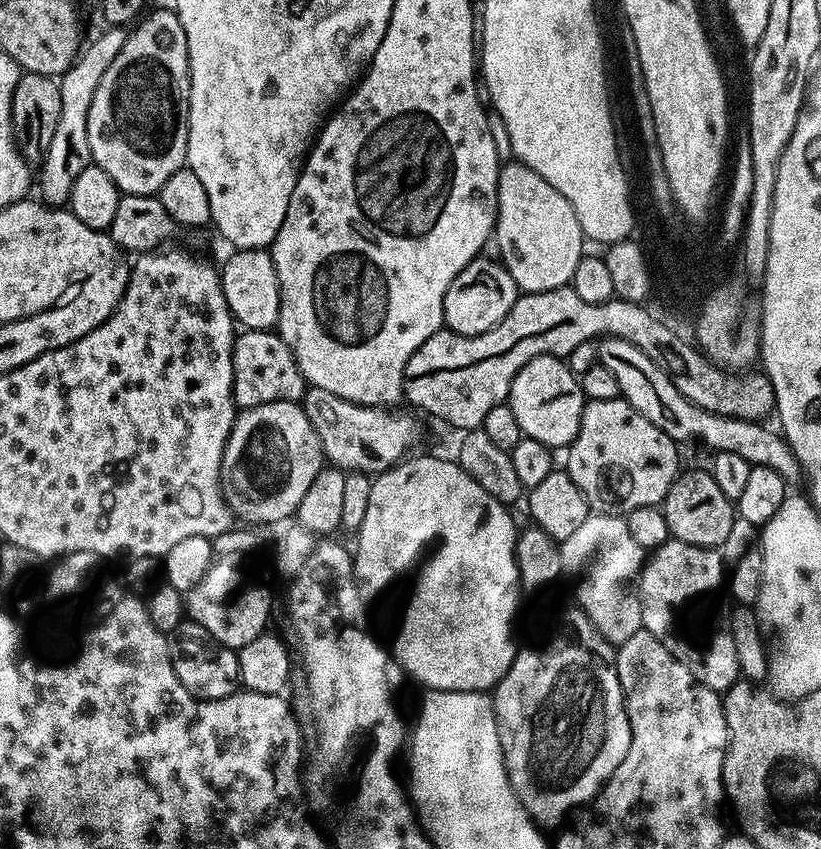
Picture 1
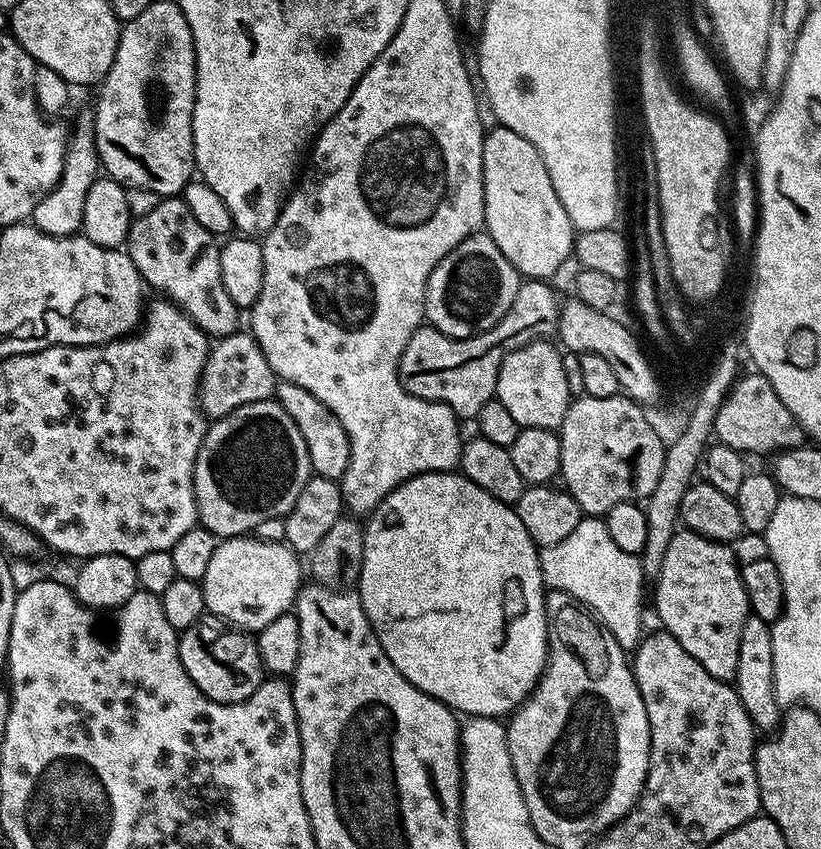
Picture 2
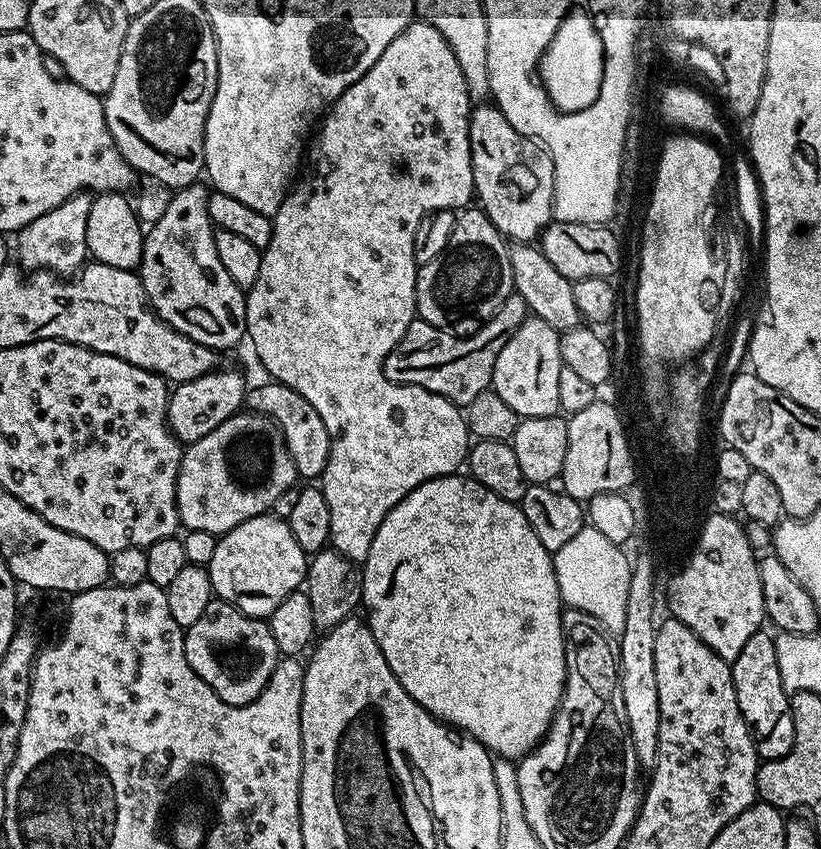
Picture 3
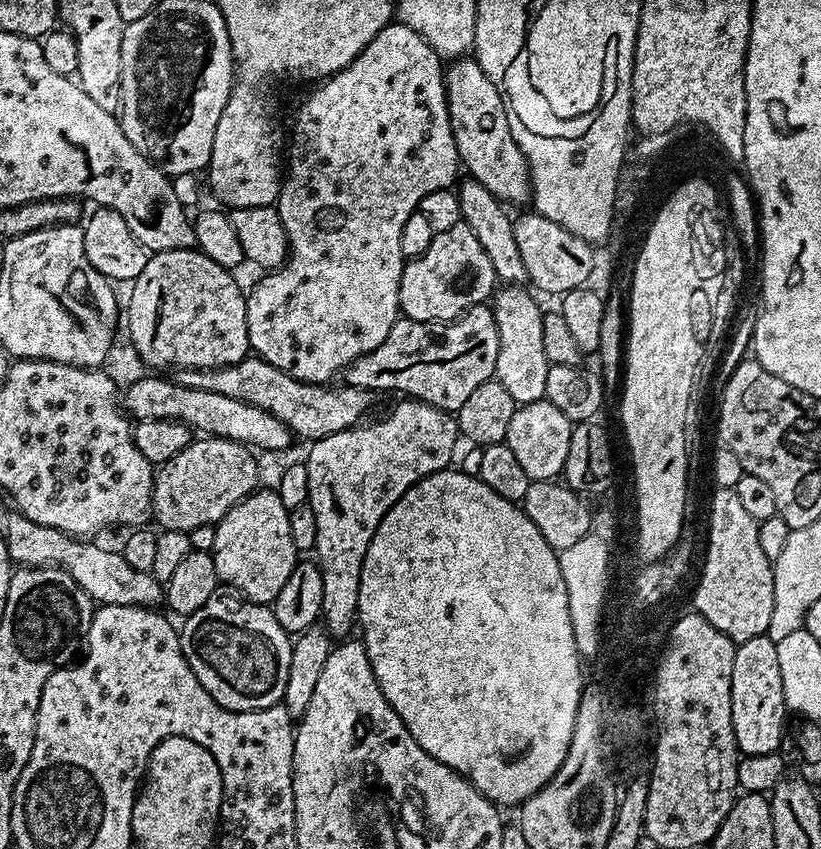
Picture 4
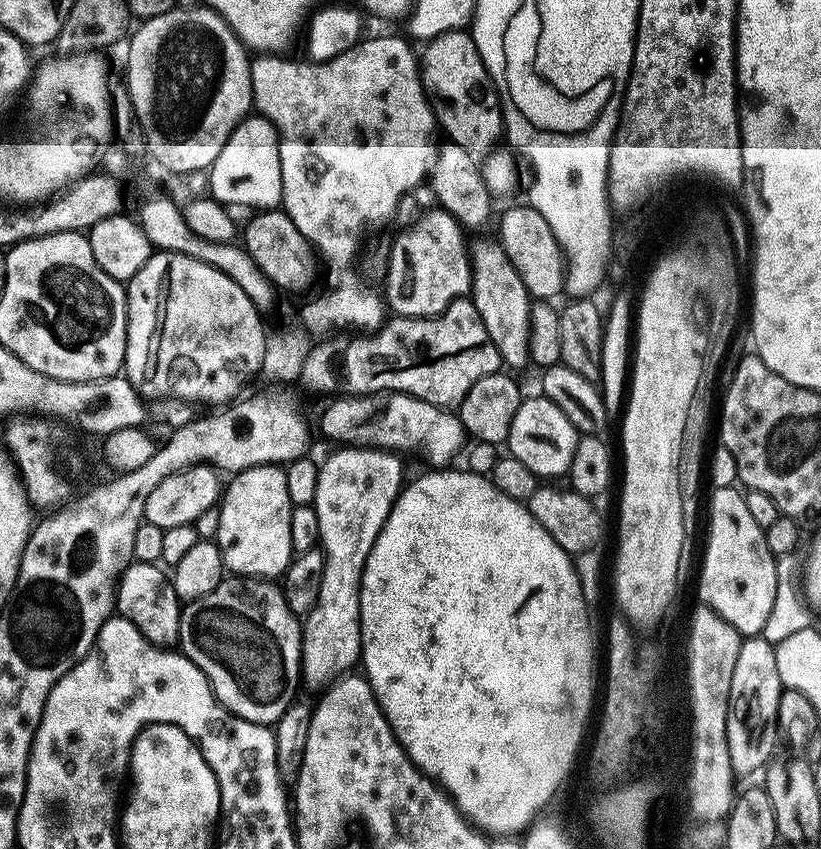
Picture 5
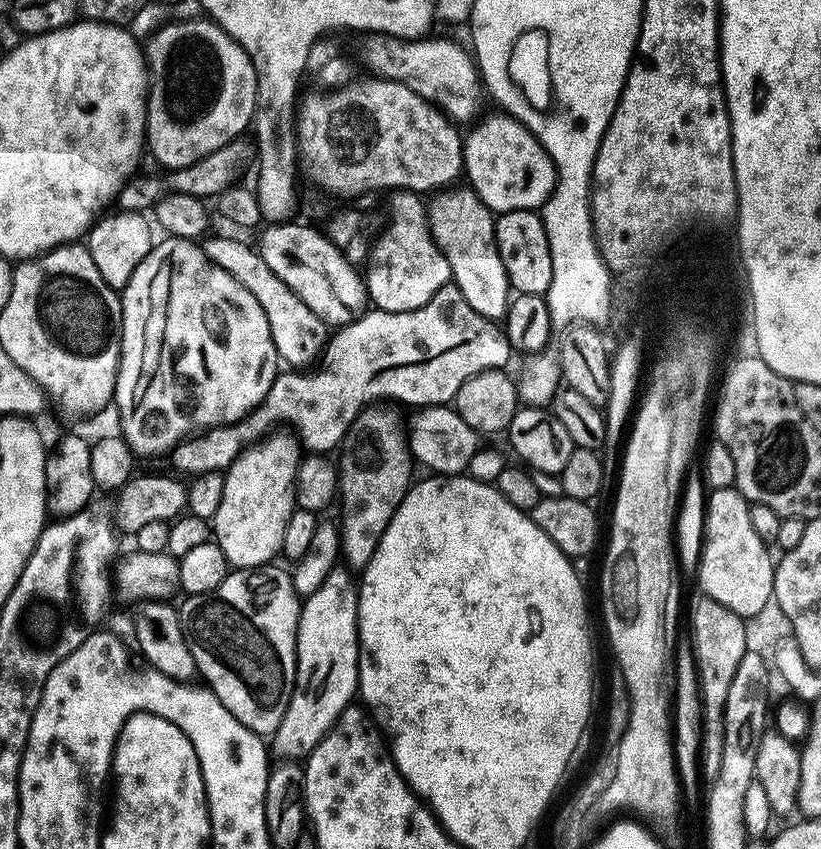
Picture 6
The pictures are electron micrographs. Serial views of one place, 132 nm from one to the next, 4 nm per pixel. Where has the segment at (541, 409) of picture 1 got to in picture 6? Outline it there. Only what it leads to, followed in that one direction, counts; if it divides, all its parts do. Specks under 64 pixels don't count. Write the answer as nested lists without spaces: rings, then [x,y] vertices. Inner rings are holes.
[[[458,186],[437,191],[432,196],[436,197],[430,202],[427,201],[428,227],[432,230],[432,238],[436,242],[436,247],[440,249],[440,253],[446,258],[446,262],[450,262],[452,280],[462,290],[466,302],[470,302],[470,306],[474,306],[474,310],[478,310],[478,314],[482,314],[486,319],[497,322],[503,321],[510,303],[510,285],[508,275],[502,266],[502,260],[496,249],[496,225],[493,213],[480,201],[480,197],[472,191],[471,187],[456,187]]]

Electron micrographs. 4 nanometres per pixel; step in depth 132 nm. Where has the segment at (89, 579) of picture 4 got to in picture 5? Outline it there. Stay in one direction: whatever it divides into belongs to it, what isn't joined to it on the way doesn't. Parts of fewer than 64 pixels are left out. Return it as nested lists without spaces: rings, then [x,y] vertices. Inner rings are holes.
[[[132,562],[119,574],[115,611],[125,616],[144,637],[157,646],[172,646],[180,638],[180,609],[182,601],[176,597],[171,579],[163,567],[156,564]]]

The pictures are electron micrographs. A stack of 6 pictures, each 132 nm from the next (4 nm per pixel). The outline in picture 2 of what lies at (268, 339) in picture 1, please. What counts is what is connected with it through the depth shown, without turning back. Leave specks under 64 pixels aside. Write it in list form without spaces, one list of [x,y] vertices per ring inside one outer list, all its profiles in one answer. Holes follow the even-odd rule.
[[[237,330],[219,337],[211,345],[200,385],[202,411],[209,421],[221,420],[226,414],[250,402],[273,399],[278,377],[258,342],[247,331]]]

